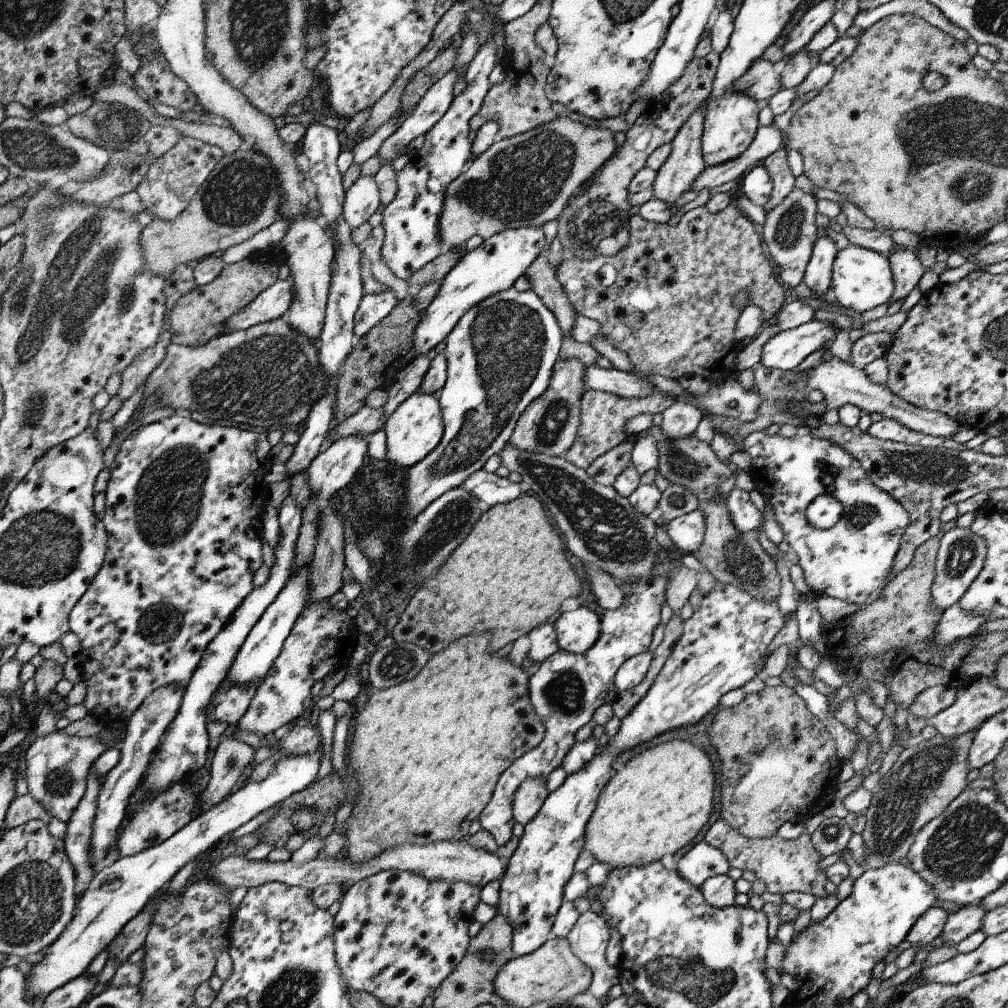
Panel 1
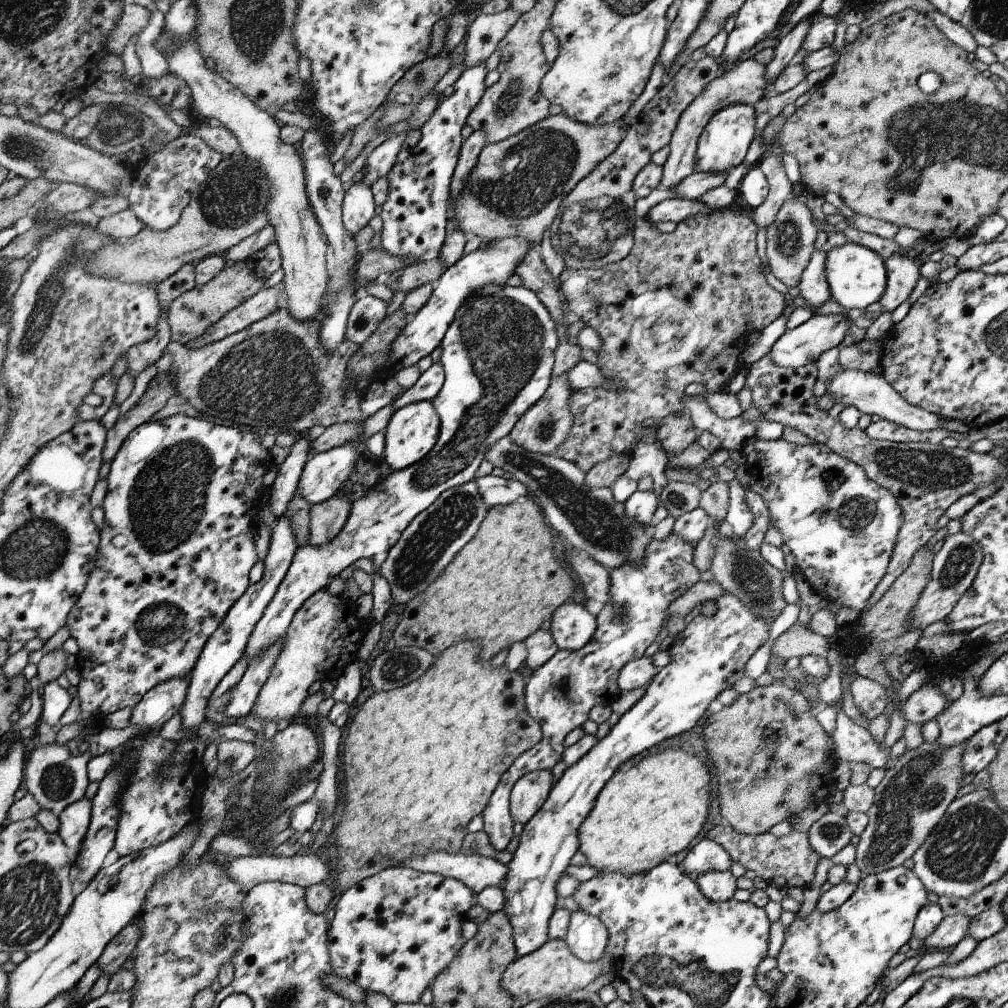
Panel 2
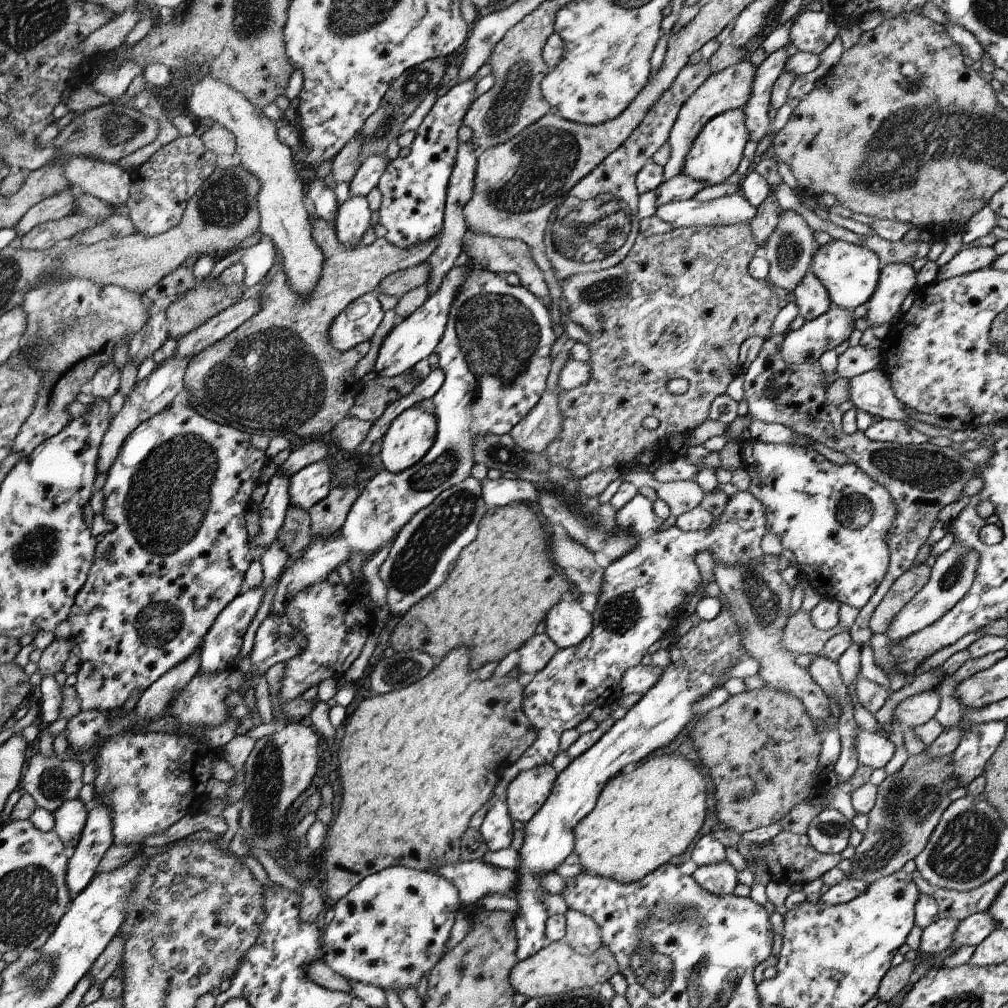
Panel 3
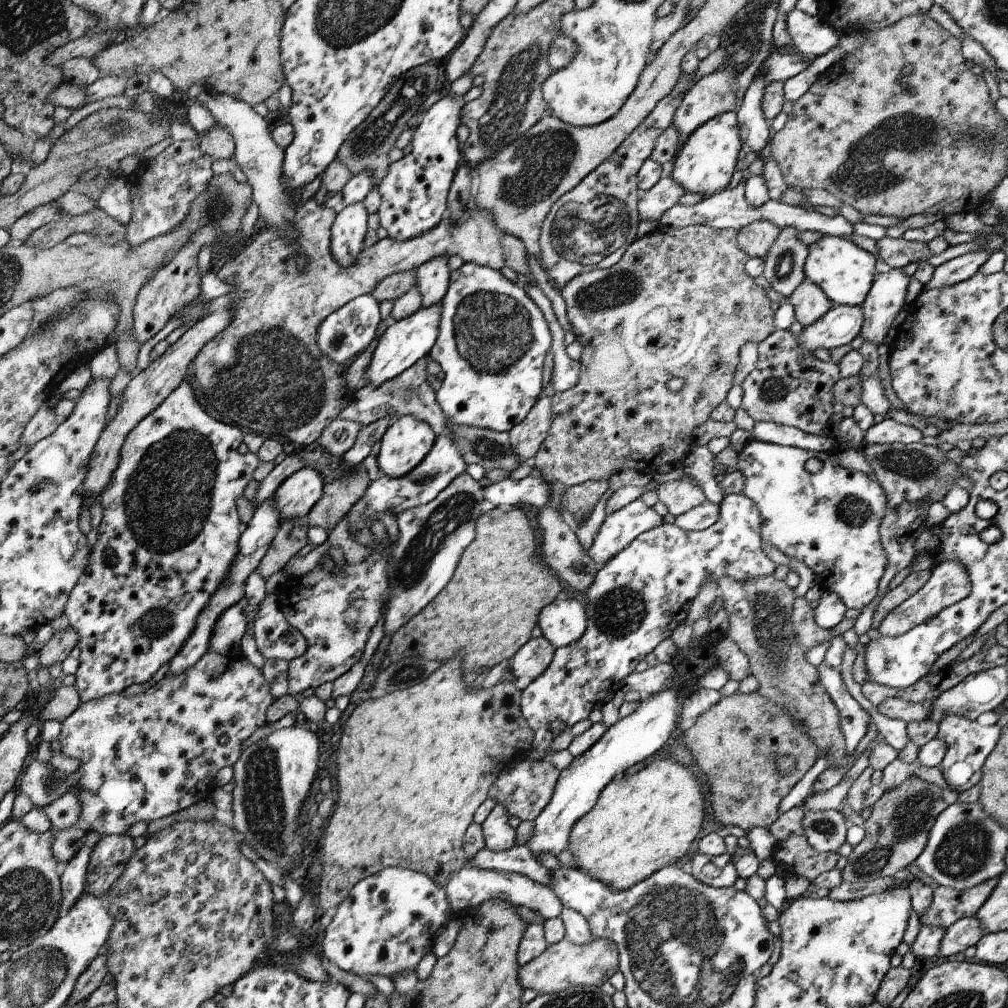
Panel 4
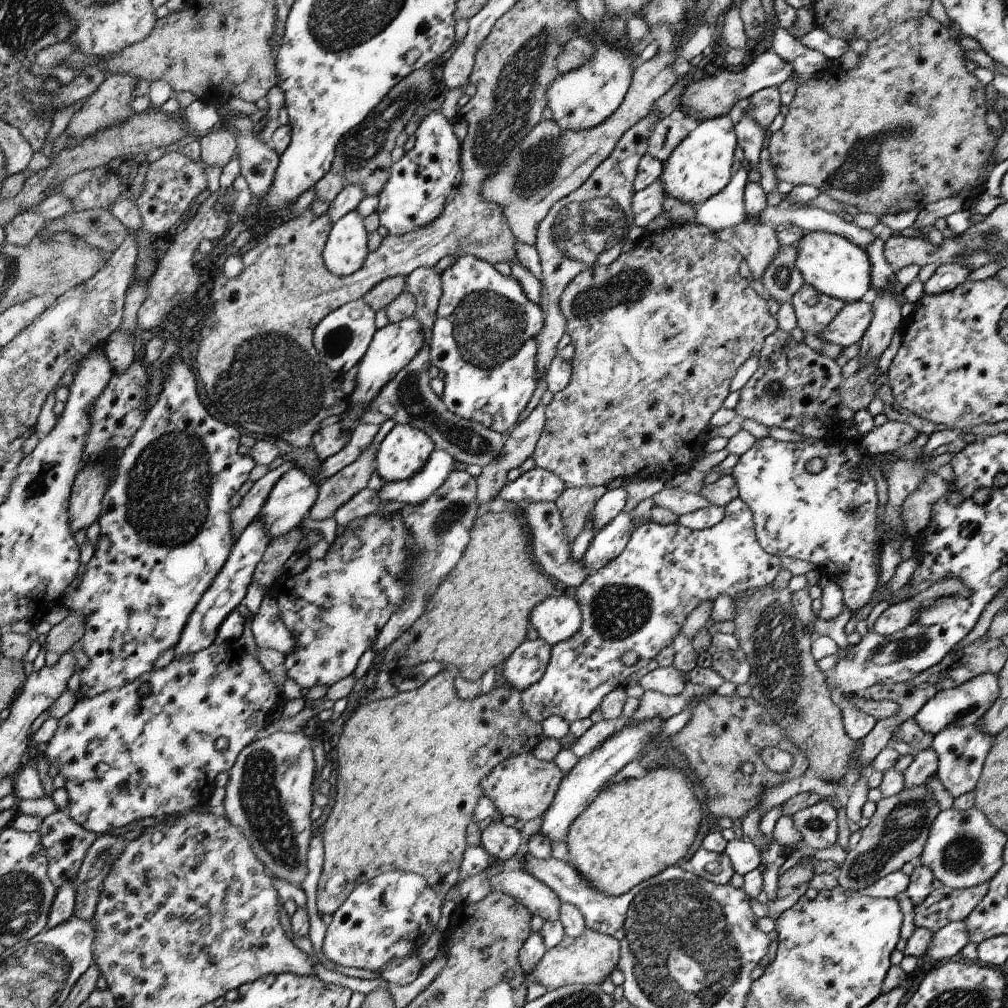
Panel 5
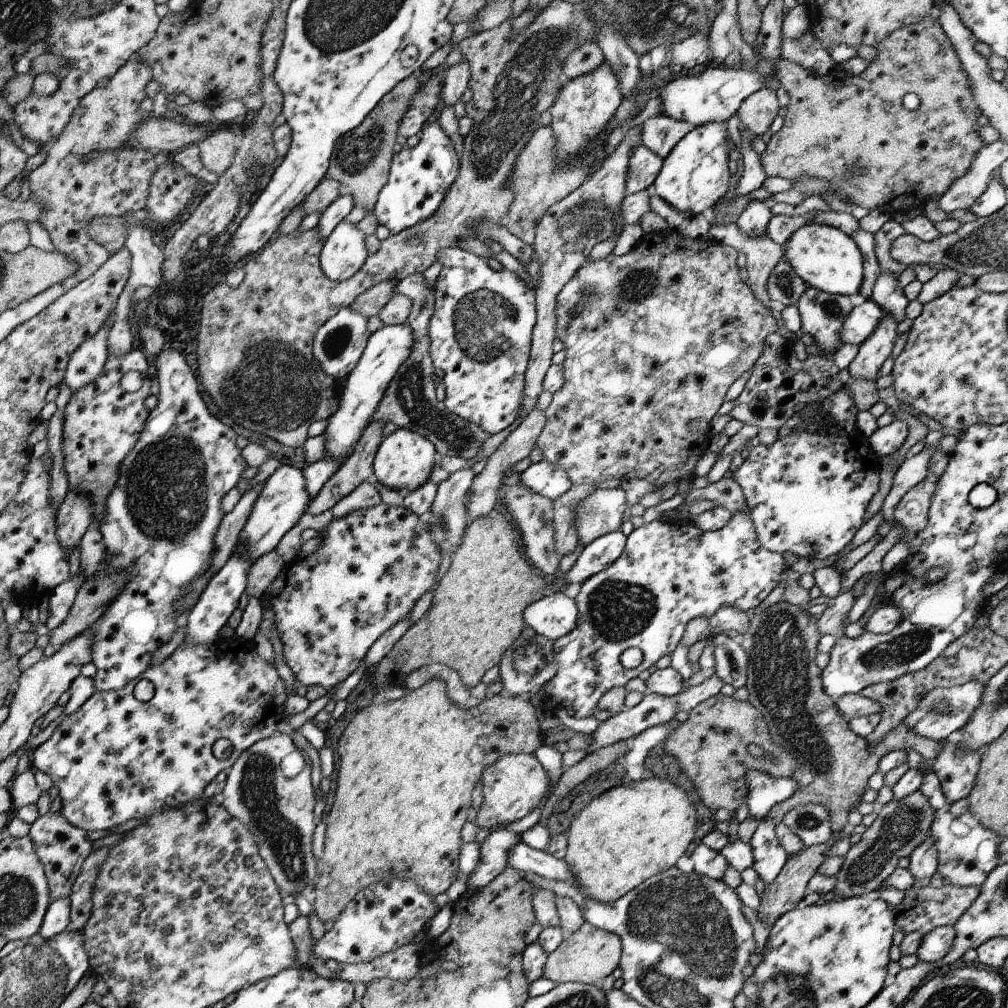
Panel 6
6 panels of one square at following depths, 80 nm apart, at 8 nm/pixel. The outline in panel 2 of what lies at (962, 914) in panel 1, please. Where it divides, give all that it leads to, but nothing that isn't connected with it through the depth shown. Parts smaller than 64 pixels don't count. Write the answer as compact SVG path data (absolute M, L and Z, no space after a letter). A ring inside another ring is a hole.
M961 913L946 915L935 932L923 941L924 947L935 951L951 950L952 946L956 947L967 936L970 920L970 917Z

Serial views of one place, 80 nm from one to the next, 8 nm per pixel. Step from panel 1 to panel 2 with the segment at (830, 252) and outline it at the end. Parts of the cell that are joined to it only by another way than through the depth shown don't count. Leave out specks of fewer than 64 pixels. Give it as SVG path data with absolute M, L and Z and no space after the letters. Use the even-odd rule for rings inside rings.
M827 247L821 250L814 250L809 265L801 274L801 281L798 283L800 295L808 302L808 309L814 314L816 310L831 299L831 292L825 273L825 258Z

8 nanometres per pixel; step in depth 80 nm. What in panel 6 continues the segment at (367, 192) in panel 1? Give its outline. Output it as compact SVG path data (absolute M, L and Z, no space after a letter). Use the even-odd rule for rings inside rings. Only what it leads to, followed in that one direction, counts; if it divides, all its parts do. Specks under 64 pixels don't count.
M344 220L324 240L320 261L322 272L334 282L348 280L357 274L369 256L363 231Z

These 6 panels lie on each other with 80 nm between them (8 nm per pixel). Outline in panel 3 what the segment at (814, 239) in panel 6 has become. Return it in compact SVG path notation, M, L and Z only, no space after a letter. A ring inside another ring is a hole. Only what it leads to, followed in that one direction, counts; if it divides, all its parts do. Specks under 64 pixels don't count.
M832 240L818 248L811 269L820 282L826 286L832 306L836 305L839 308L854 311L858 306L866 304L876 292L882 264L879 256L863 245Z

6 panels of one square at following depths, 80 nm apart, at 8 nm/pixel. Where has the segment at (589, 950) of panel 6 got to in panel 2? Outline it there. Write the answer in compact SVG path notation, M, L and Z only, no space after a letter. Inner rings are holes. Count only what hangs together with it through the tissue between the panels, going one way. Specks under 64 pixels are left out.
M549 939L537 951L519 957L516 963L510 964L502 978L502 986L510 997L520 1001L524 1006L545 997L566 997L572 992L587 989L601 975L612 973L613 964L614 958L609 953L603 955L598 961L585 961L569 949L564 939Z

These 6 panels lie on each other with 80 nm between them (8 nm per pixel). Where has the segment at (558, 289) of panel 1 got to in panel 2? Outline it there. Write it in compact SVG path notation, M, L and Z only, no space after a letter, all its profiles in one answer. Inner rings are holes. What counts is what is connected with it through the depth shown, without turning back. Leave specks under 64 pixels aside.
M538 246L530 247L524 260L514 269L514 274L521 278L523 287L529 288L532 292L537 293L538 297L541 297L554 320L562 324L562 302L560 302L556 284L544 265L540 253L541 249Z

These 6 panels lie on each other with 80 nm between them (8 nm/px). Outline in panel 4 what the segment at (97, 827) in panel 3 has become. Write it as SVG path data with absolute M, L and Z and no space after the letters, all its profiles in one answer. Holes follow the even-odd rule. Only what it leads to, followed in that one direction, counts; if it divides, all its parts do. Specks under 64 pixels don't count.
M86 829L86 836L82 838L82 846L78 854L68 862L68 866L61 875L62 884L62 906L60 915L66 915L68 910L76 904L76 900L83 896L84 884L86 884L86 872L90 864L90 856L94 846L102 840L102 835L94 830Z

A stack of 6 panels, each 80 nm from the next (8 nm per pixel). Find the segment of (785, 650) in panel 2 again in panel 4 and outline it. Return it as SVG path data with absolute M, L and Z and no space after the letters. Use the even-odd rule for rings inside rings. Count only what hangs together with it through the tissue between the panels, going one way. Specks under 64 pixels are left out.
M795 598L792 612L792 630L796 634L796 642L811 649L814 646L830 641L833 637L844 634L853 628L856 619L843 619L832 629L817 627L814 610L806 598Z

